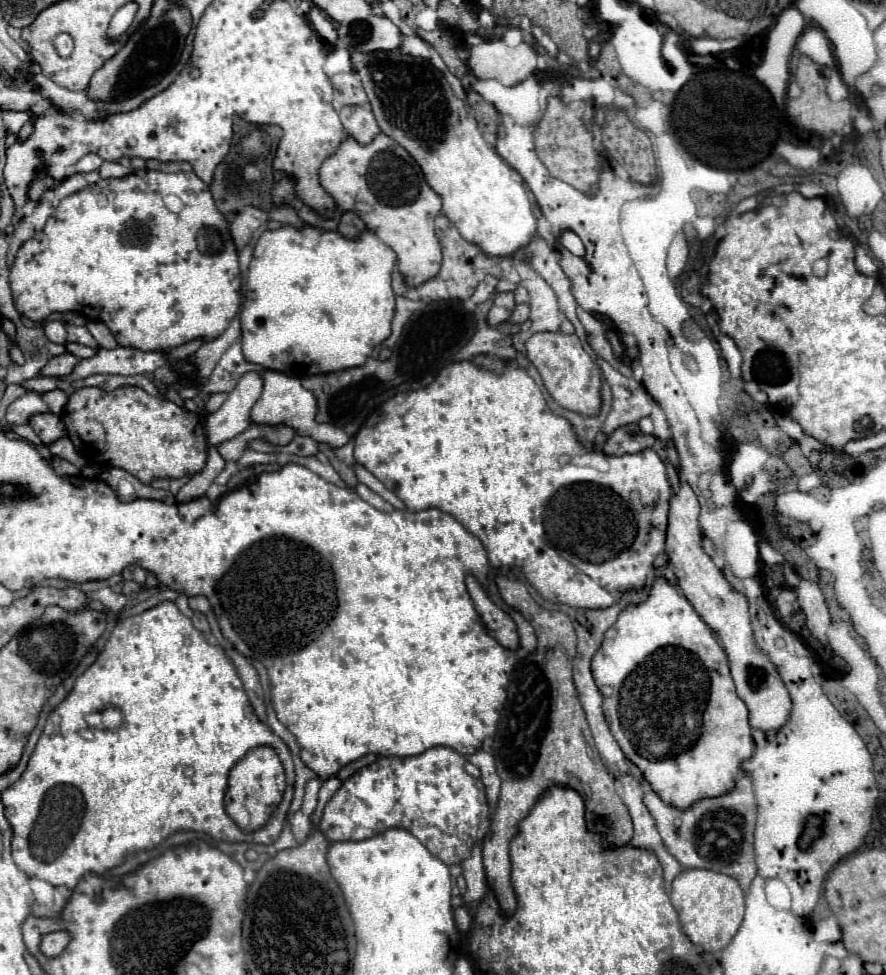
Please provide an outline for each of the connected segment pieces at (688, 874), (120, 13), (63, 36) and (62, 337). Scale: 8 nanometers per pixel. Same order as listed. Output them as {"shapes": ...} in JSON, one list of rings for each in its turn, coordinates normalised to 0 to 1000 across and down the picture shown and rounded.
{"shapes":[[[[774,891],[761,902],[756,922],[761,932],[765,934],[770,955],[783,969],[790,969],[795,975],[801,977],[810,977],[813,973],[817,973],[826,965],[840,943],[840,914],[835,912],[831,902],[817,895],[799,891]]],[[[144,3],[140,7],[135,7],[131,11],[131,15],[126,17],[126,24],[124,24],[124,30],[131,30],[131,40],[142,34],[142,30],[147,28],[147,24],[151,22],[151,15],[153,15],[153,3]]],[[[68,34],[63,40],[61,40],[61,48],[63,48],[63,52],[65,52],[65,56],[68,58],[79,58],[79,54],[81,54],[81,50],[84,50],[84,44],[81,44],[81,38],[77,36],[77,34]]],[[[64,328],[52,330],[50,333],[50,342],[61,352],[74,352],[74,332],[72,330]]]]}

